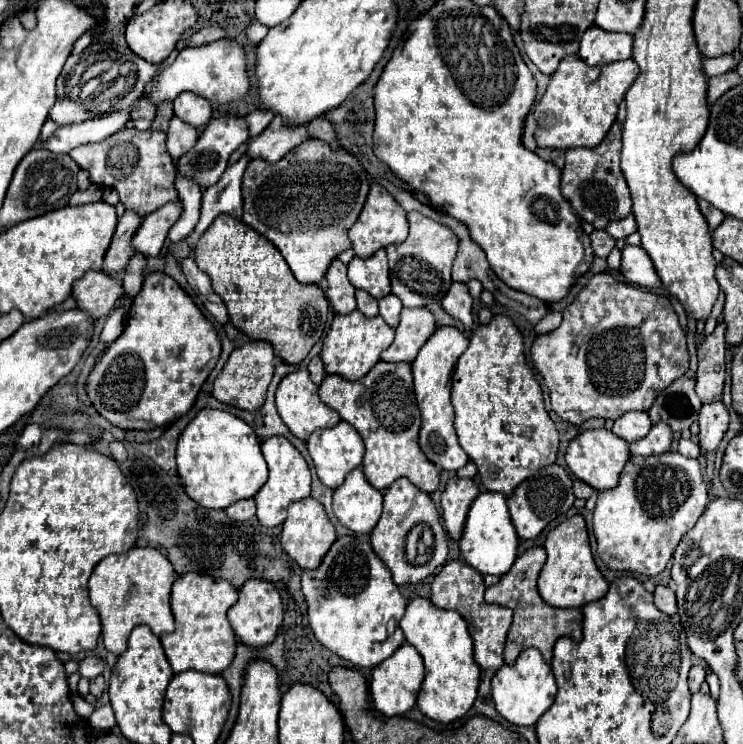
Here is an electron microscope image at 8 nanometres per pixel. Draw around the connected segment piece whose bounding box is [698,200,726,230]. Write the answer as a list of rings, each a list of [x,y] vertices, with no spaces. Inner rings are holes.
[[[698,200],[698,206],[700,206],[700,210],[702,210],[702,214],[704,214],[704,218],[708,220],[708,224],[710,224],[710,228],[714,230],[722,220],[724,220],[724,212],[720,212],[718,208],[714,208],[712,204],[708,204],[706,200]]]

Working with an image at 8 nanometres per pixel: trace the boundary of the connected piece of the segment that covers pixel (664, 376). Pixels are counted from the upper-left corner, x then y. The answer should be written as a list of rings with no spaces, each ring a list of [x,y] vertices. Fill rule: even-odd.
[[[602,272],[564,310],[562,324],[534,340],[532,360],[550,388],[552,410],[580,426],[590,418],[616,420],[630,410],[648,412],[656,396],[686,374],[690,356],[686,334],[666,296]]]

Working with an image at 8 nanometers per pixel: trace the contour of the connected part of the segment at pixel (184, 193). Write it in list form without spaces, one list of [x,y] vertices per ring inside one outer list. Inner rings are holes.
[[[177,176],[175,179],[175,188],[182,202],[182,216],[170,228],[168,238],[172,242],[184,240],[186,236],[192,234],[192,230],[196,228],[198,218],[200,218],[200,198],[202,198],[200,186],[190,176]]]

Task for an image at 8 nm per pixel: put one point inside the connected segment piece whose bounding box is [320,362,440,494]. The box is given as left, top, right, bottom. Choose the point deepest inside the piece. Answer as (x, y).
(381, 406)

